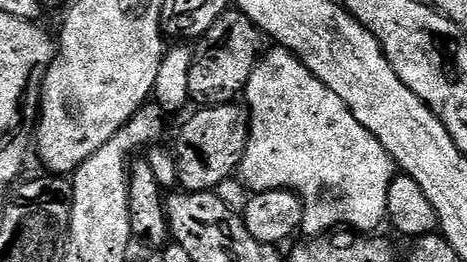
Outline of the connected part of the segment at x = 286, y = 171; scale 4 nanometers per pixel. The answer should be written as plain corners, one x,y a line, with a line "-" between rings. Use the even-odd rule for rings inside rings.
271,46
261,56
246,84
244,103
250,118
249,139
239,165
240,179
254,193
290,190
302,197
304,219
301,234
313,239
325,236
340,223
355,232
370,235
387,220
388,190
398,176
398,168
383,145
366,127
356,121
347,105
315,75
290,49
-
320,189
339,193
342,203
318,203

